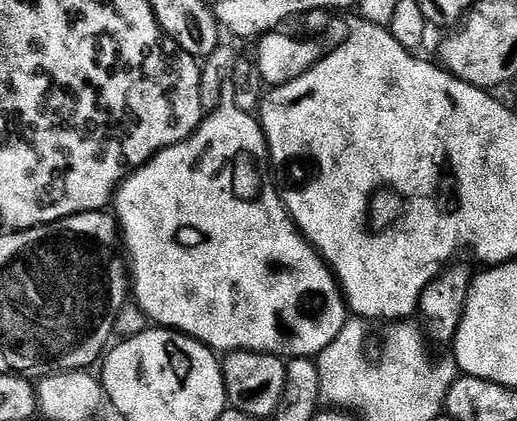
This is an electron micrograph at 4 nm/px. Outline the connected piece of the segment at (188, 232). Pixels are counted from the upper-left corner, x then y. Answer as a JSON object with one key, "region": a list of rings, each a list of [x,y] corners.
{"region":[[[234,106],[211,111],[187,142],[179,142],[177,146],[161,150],[146,165],[129,173],[114,195],[114,207],[116,206],[114,214],[118,219],[119,229],[122,231],[123,245],[125,242],[129,252],[132,253],[130,274],[134,279],[135,301],[157,327],[187,334],[188,337],[195,338],[197,342],[203,342],[205,346],[216,352],[253,350],[259,354],[274,354],[285,360],[315,359],[336,339],[338,332],[342,332],[342,328],[348,323],[350,311],[344,301],[340,283],[336,281],[336,276],[328,263],[308,243],[307,238],[301,234],[285,210],[281,191],[279,189],[276,191],[276,186],[268,175],[269,162],[268,142],[264,138],[263,129],[249,111],[237,110]]]}

